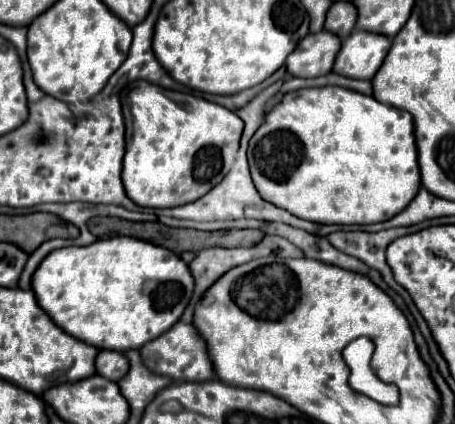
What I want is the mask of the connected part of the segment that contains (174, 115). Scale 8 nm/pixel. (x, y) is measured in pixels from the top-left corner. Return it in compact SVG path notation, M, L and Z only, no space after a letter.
M145 80L131 82L121 92L121 104L127 126L123 184L127 196L139 206L171 208L195 202L231 170L239 152L243 120L229 108Z

